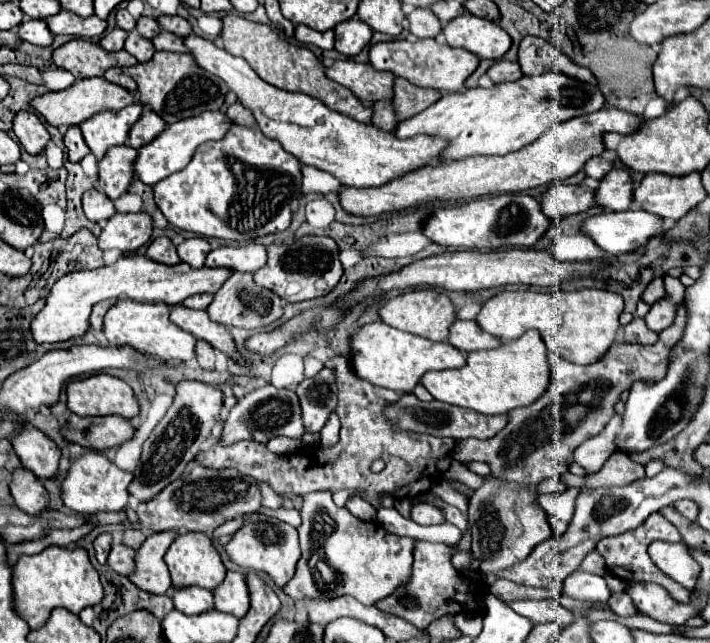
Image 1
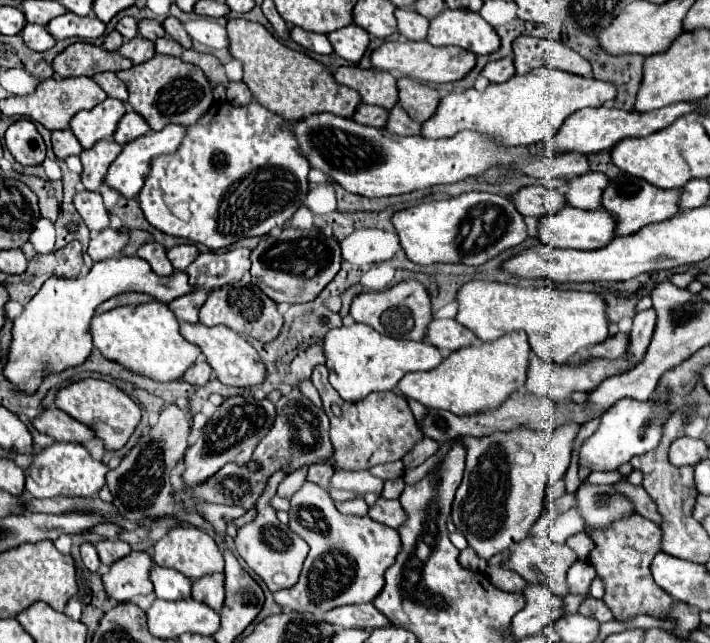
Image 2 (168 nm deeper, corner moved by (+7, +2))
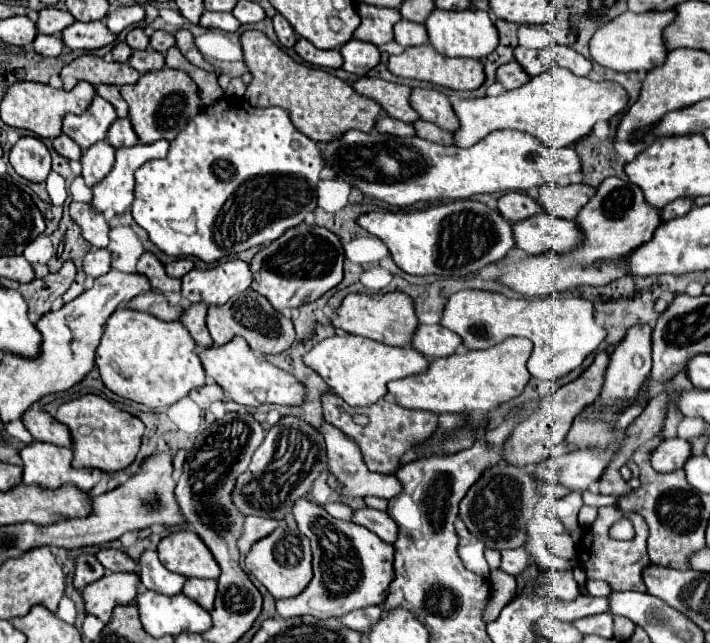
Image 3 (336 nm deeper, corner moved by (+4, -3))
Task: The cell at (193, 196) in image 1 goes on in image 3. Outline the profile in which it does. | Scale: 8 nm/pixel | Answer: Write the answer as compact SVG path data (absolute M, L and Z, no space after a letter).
M221 97L215 105L205 107L197 117L193 117L187 123L187 127L171 141L169 153L167 153L165 159L147 161L147 165L143 165L143 167L139 167L135 171L135 199L131 203L131 213L133 213L135 223L149 233L149 239L163 253L167 253L171 257L197 257L197 259L201 259L205 263L215 263L215 261L219 261L223 257L233 257L233 255L237 255L237 253L241 253L241 251L245 251L249 247L271 243L271 241L279 239L279 235L283 231L303 223L305 215L315 211L315 207L317 207L315 193L317 193L319 173L321 173L323 165L325 165L325 161L323 161L323 157L321 157L321 153L317 149L317 143L295 129L295 125L291 123L289 113L285 109L281 109L281 107L259 109L259 107L251 107L245 99Z

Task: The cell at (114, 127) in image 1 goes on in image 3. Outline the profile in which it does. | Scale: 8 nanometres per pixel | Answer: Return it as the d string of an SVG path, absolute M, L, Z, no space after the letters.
M95 95L89 109L81 115L63 115L63 133L69 135L83 151L107 137L107 129L117 119L109 101Z

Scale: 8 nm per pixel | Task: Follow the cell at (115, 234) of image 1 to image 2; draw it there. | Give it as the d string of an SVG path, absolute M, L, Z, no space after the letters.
M106 228L104 232L96 232L90 240L90 246L88 246L88 254L94 258L94 260L106 260L110 256L116 256L124 250L124 246L128 244L130 240L130 234L128 230L112 230L112 228Z

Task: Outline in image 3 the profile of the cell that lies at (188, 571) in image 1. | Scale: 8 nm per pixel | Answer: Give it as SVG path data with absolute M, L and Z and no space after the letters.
M175 531L159 543L161 563L185 577L213 577L217 579L221 569L195 531Z

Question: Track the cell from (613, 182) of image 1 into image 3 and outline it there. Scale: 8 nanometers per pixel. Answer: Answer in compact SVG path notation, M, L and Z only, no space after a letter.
M543 185L539 189L539 203L543 211L559 219L575 219L583 205L593 197L595 189L589 185Z

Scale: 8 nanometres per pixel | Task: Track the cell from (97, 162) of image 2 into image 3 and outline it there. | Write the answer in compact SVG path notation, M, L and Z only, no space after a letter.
M99 141L91 145L87 151L83 151L81 177L85 179L85 185L93 187L95 183L99 183L111 171L113 163L115 163L115 149L107 145L107 141Z

